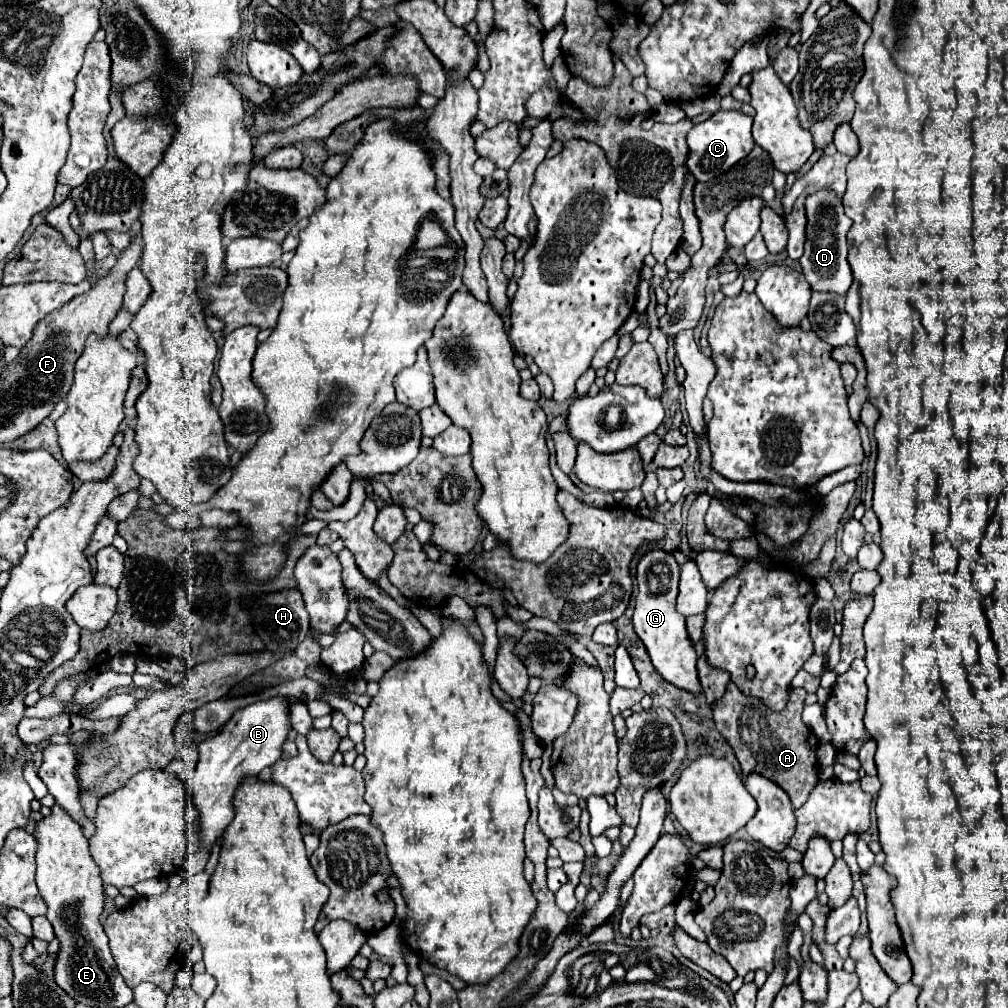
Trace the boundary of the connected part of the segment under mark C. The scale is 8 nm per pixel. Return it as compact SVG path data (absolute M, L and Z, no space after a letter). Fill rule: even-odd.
M718 110L714 116L708 120L696 124L688 132L688 170L698 182L708 182L722 172L726 172L732 164L748 156L748 152L754 148L754 138L752 138L752 118L742 114L742 112L730 112L730 110Z

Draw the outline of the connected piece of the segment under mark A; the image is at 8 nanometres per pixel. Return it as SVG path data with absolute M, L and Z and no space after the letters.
M730 682L726 684L724 696L712 704L716 728L734 748L742 774L748 776L756 772L772 780L790 796L794 808L800 808L808 800L808 792L818 782L818 760L816 760L818 738L810 732L806 724L802 724L804 698L806 698L804 688L792 688L788 706L780 714L774 714L772 710L764 708L764 704L760 704L758 700L740 694L736 684Z

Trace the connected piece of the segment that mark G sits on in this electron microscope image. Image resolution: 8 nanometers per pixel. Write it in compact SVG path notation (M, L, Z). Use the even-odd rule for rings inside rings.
M654 550L646 554L636 570L638 578L638 596L636 596L636 608L634 608L634 630L638 638L644 642L652 664L660 672L660 676L674 684L676 688L682 688L692 694L700 694L702 686L698 680L696 670L696 650L686 630L686 618L676 612L676 596L678 596L678 576L680 566L676 558L668 552Z

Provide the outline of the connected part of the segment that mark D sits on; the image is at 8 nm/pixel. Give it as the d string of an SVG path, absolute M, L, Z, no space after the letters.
M820 188L814 194L810 194L804 206L808 222L806 222L804 254L798 260L802 266L802 274L814 292L834 292L842 296L852 284L852 272L846 260L848 254L846 232L850 230L852 220L844 214L840 198L830 188Z

